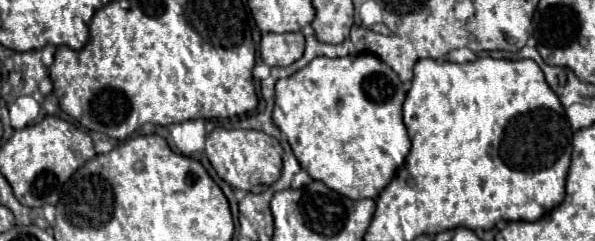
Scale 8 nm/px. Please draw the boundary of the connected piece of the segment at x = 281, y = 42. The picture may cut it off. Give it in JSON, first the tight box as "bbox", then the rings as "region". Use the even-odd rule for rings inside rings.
{"bbox":[260,34,304,66],"region":[[[262,34],[260,56],[268,66],[288,66],[304,54],[304,34]]]}

